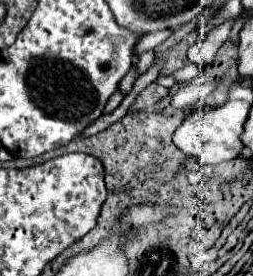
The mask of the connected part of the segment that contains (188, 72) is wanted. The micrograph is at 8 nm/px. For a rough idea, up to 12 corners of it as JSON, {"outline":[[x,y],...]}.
{"outline":[[188,63],[184,69],[174,71],[176,83],[188,83],[202,71]]}

